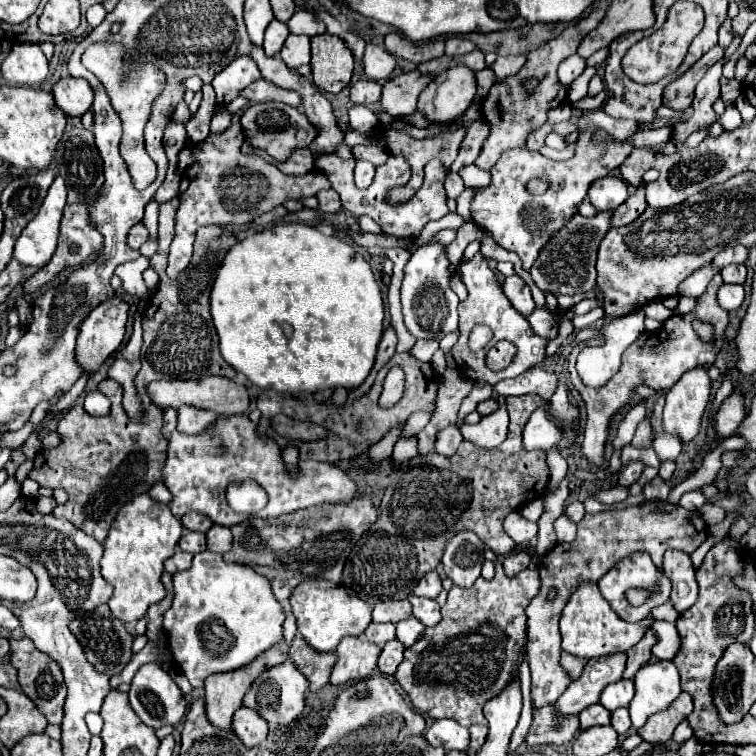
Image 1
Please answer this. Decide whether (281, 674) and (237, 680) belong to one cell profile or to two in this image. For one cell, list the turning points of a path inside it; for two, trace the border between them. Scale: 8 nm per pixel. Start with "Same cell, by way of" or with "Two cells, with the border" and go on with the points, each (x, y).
Two cells, with the border (243, 706), (243, 698), (246, 696), (247, 690), (250, 690), (250, 687), (254, 684), (254, 681), (262, 673), (278, 665)

